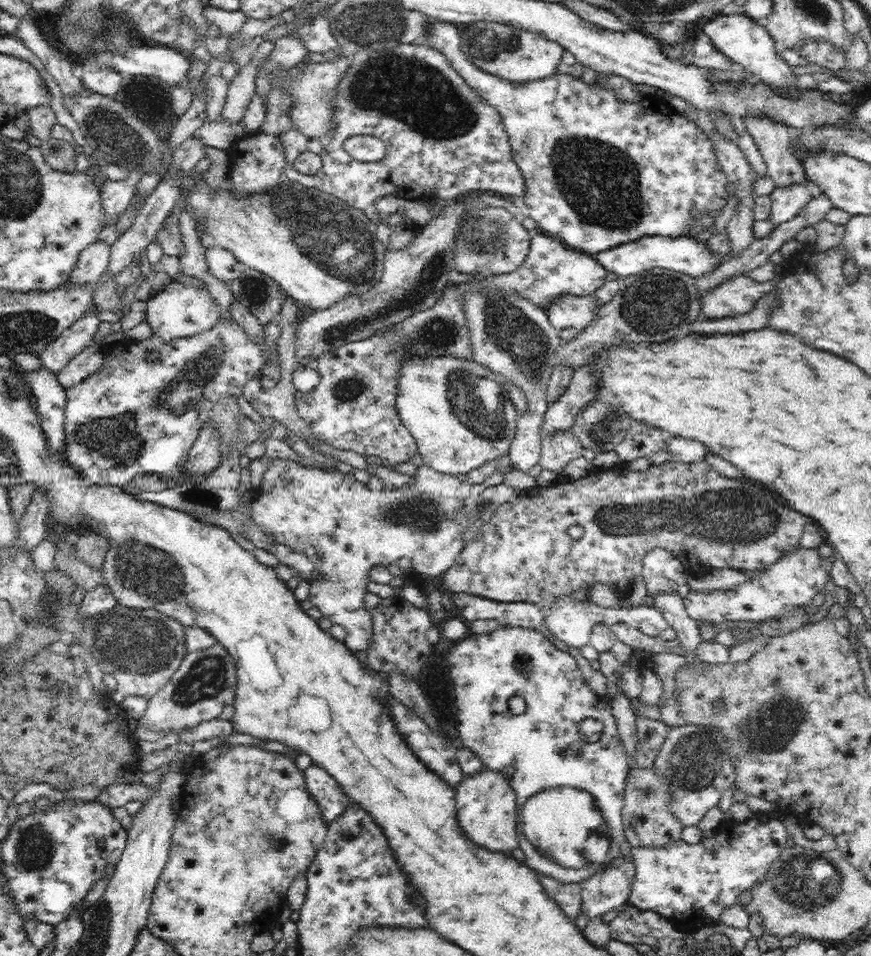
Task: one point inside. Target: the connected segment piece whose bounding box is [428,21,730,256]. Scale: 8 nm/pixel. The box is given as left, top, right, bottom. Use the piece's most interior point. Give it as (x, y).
(600, 173)

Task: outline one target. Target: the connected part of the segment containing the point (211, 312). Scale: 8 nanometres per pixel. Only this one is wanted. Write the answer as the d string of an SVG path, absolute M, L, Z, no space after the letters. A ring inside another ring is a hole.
M203 279L188 284L172 280L164 286L164 290L147 302L144 320L150 325L152 334L156 334L162 343L169 345L175 338L208 329L214 322L218 322L221 314L219 302L216 302L210 286Z

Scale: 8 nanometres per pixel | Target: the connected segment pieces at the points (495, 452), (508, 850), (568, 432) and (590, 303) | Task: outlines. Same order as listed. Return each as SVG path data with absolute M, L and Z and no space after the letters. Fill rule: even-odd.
M431 358L430 361L406 363L403 366L403 376L399 378L397 407L403 423L416 439L423 464L457 476L508 455L520 418L503 380L473 360L460 361L452 358Z
M484 770L478 774L467 775L455 792L454 803L459 825L470 842L474 842L474 846L482 846L490 852L502 852L507 857L513 856L513 850L520 847L519 834L516 832L519 818L516 793L500 773Z
M571 429L550 430L543 434L539 464L544 469L561 472L566 464L582 456L583 444Z
M595 293L568 295L555 302L548 316L558 330L573 328L573 334L582 334L595 324L595 318L599 317L599 310L603 306Z

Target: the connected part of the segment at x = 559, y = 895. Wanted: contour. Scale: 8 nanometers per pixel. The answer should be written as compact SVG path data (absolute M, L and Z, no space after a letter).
M537 871L545 891L560 903L565 913L572 919L582 913L583 899L581 898L582 884L579 882L564 883L553 876L546 876Z

